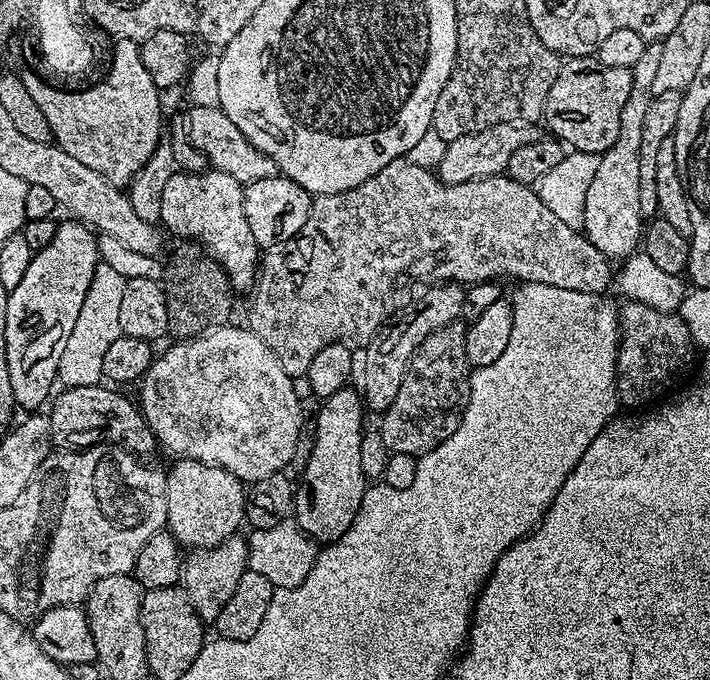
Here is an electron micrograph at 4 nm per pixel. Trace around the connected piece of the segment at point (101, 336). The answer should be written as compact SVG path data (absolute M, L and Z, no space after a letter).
M101 263L97 265L86 299L82 302L81 313L74 322L74 329L66 340L66 347L59 359L57 381L63 387L94 385L103 379L102 358L105 357L107 347L122 334L119 307L122 306L125 282L121 274L110 266Z

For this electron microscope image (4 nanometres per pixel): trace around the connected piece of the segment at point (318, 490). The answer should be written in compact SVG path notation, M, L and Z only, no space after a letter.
M349 386L338 390L338 394L330 394L330 398L322 401L319 407L310 462L306 465L301 484L299 481L294 492L294 519L296 525L313 540L331 542L350 530L358 514L358 506L362 506L366 487L366 477L362 470L366 405L361 393Z

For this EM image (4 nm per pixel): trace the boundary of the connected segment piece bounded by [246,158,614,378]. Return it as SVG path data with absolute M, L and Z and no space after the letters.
M401 158L382 166L378 174L366 178L358 186L354 186L345 192L335 192L325 196L316 196L310 206L310 214L306 218L306 226L302 226L299 236L293 240L287 240L277 248L269 248L263 253L259 269L256 274L256 283L250 289L248 300L247 327L251 328L270 350L274 350L274 358L282 362L282 370L293 378L307 377L310 370L310 362L314 362L314 354L322 350L322 346L345 343L349 346L367 345L369 340L376 337L376 333L385 327L388 315L396 308L400 300L400 292L396 289L399 280L417 280L423 286L435 286L441 282L451 282L461 286L474 284L486 284L489 282L504 282L504 279L516 280L526 284L545 284L546 286L558 286L562 290L578 290L579 292L595 292L597 294L607 293L608 283L613 283L614 268L607 256L601 250L591 244L588 237L580 228L571 228L542 202L539 191L527 184L519 184L512 180L507 174L499 176L481 176L479 180L470 182L458 182L457 184L446 184L431 167L423 164L415 164L414 161Z

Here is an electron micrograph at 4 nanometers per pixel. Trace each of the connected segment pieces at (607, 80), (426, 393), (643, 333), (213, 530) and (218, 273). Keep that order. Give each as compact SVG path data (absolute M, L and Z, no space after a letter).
M577 56L568 58L561 63L558 78L554 78L554 86L550 86L550 94L544 103L543 123L548 123L548 128L555 139L563 142L569 149L578 152L595 152L597 154L604 152L610 146L614 146L614 141L618 139L618 126L622 123L622 110L626 107L626 98L630 98L630 90L632 89L632 70L631 68L619 68L618 66L602 66L602 62L592 56Z
M453 322L434 330L412 355L398 398L379 417L378 430L389 453L401 452L419 458L458 430L470 398L470 378L474 371L466 358L464 329L463 323Z
M648 304L619 305L620 350L616 354L616 395L625 409L640 410L668 392L692 364L694 345L690 330L679 314L659 312Z
M201 460L175 461L176 465L167 469L168 489L166 490L166 510L168 511L167 531L181 546L188 550L217 548L229 537L237 535L245 523L246 484L225 468L213 468Z
M180 242L177 245L172 257L164 264L162 287L166 294L169 333L176 340L190 340L209 328L219 328L229 323L234 289L222 266L208 255L201 244Z

